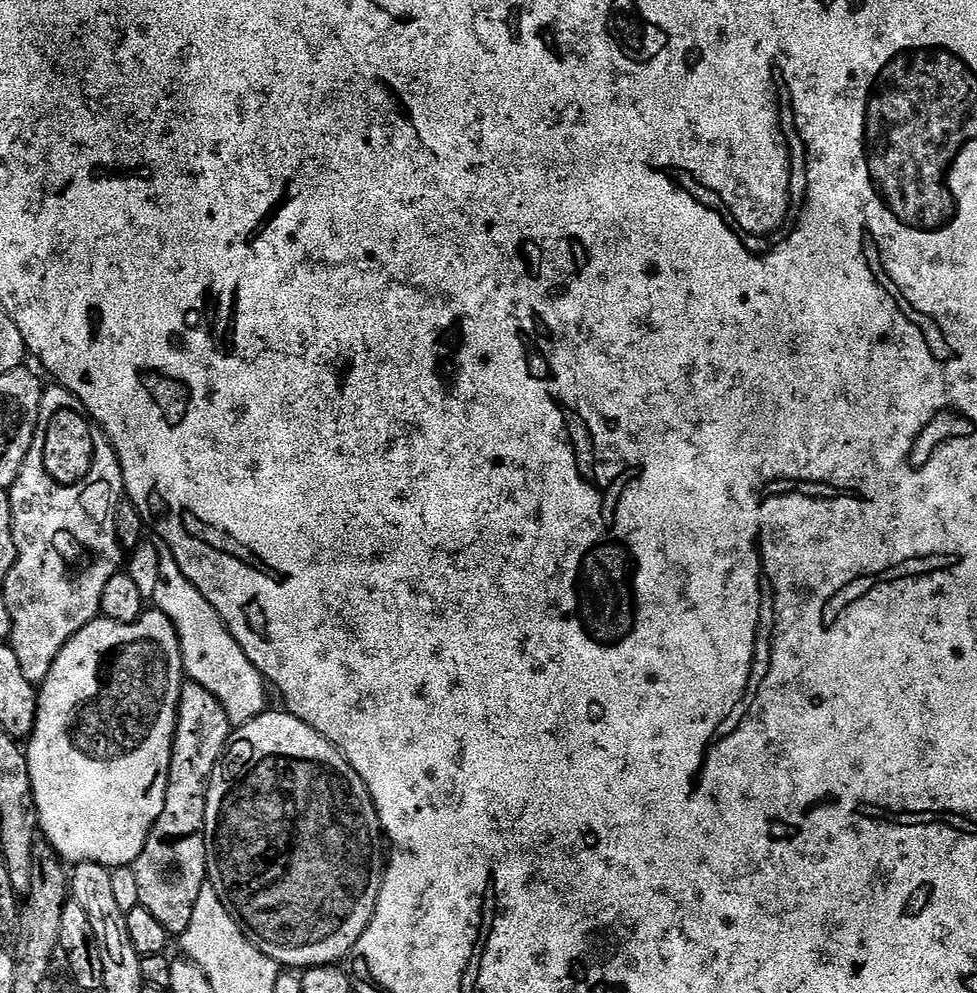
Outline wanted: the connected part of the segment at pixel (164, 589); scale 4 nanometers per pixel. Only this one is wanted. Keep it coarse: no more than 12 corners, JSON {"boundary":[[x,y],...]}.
{"boundary":[[160,548],[155,611],[180,639],[184,675],[239,726],[269,685],[218,610]]}

